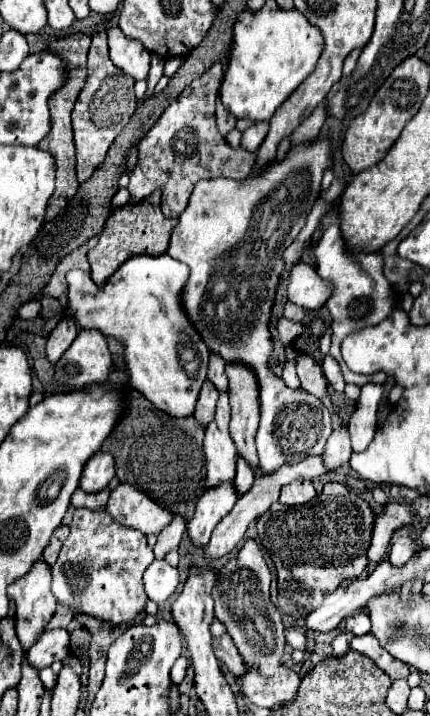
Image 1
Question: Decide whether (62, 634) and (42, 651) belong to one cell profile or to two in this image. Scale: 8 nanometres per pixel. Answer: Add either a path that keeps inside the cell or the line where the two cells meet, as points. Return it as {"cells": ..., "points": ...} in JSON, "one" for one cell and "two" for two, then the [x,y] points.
{"cells":"one","points":[[50,640]]}

